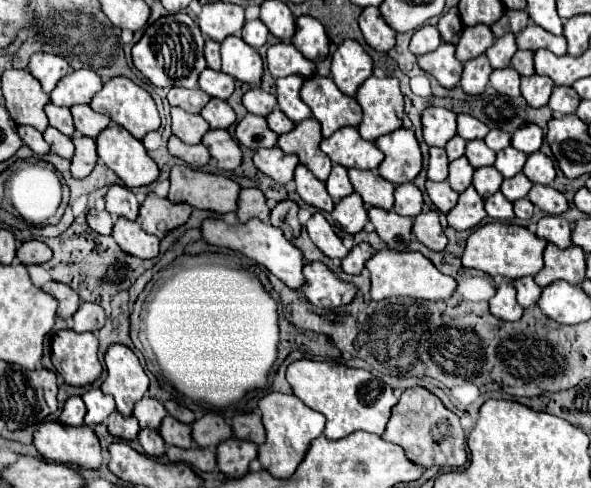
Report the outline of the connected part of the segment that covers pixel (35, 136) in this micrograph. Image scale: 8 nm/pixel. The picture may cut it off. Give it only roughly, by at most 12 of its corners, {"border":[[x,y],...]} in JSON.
{"border":[[19,127],[19,137],[37,155],[49,147],[35,127]]}

